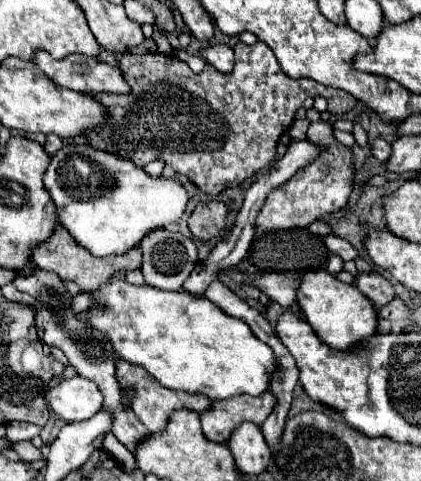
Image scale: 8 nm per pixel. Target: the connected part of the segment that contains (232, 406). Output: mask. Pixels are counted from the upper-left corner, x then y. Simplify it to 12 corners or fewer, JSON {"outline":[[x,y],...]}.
{"outline":[[238,395],[200,415],[204,435],[226,443],[240,423],[264,423],[276,399]]}

